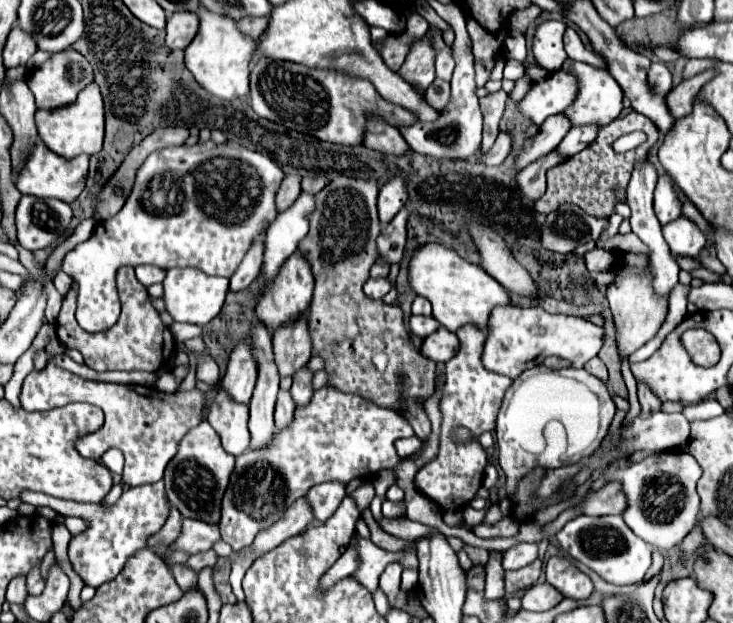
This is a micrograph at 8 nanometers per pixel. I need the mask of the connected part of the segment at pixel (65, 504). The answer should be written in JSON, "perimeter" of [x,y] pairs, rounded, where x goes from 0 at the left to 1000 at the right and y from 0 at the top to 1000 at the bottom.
{"perimeter":[[[202,775],[177,782],[166,791],[158,811],[142,814],[131,807],[105,807],[102,804],[87,804],[87,801],[71,801],[65,795],[55,791],[33,791],[27,795],[33,807],[55,814],[68,814],[76,823],[85,827],[104,827],[123,836],[123,846],[112,852],[109,859],[101,859],[93,875],[93,891],[101,917],[112,926],[112,933],[123,942],[136,942],[145,933],[153,933],[172,907],[177,894],[186,891],[186,884],[202,878],[202,862],[216,856],[229,830],[229,811],[224,801],[224,775]]]}

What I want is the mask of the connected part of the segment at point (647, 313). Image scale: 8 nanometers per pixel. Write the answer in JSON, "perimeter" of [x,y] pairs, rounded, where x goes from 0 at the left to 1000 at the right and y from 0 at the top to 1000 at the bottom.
{"perimeter":[[[862,432],[851,448],[843,448],[840,454],[835,454],[827,464],[827,477],[829,477],[829,486],[832,486],[835,515],[838,515],[838,528],[840,528],[843,570],[846,570],[846,576],[851,576],[851,573],[862,570],[865,563],[870,563],[876,554],[881,554],[898,535],[900,522],[909,512],[911,486],[892,474],[887,432],[879,435],[879,438],[868,438]]]}

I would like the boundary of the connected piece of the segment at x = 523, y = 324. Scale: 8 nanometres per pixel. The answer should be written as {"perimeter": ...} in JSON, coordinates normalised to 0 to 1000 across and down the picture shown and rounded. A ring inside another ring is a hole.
{"perimeter":[[[682,493],[671,499],[668,538],[660,554],[658,586],[671,596],[704,608],[715,592],[726,589],[734,573],[737,586],[745,573],[764,573],[780,583],[783,592],[794,592],[808,573],[816,570],[821,557],[824,528],[794,512],[775,506],[750,506],[739,493]]]}

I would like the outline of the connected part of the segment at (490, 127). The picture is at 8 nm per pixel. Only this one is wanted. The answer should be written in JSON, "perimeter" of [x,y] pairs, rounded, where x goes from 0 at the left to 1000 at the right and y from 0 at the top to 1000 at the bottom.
{"perimeter":[[[677,146],[677,149],[668,149],[663,156],[655,159],[655,175],[658,175],[658,185],[660,185],[660,223],[658,223],[658,246],[663,246],[671,230],[677,226],[679,220],[679,197],[682,197],[682,188],[688,181],[688,169],[690,169],[690,146]]]}

